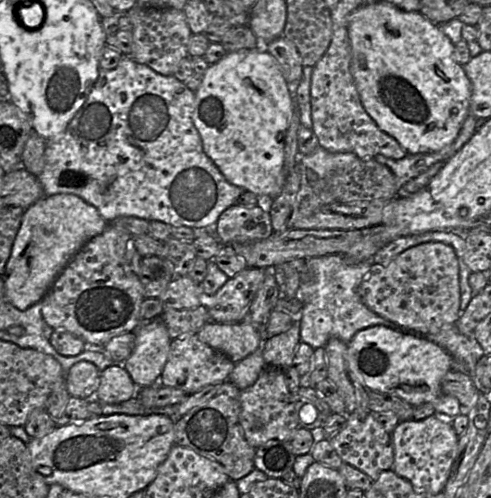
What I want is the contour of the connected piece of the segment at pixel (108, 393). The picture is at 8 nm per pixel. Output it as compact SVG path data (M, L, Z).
M116 364L101 371L94 398L100 403L119 404L135 396L138 390L124 366Z

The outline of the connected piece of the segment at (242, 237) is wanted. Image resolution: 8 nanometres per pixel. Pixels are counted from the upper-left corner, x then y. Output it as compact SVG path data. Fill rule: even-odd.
M260 198L254 207L234 204L219 216L215 223L216 238L223 245L251 243L267 239L273 234L271 198Z

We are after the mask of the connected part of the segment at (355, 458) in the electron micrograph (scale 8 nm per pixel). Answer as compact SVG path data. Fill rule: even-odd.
M373 412L369 413L365 419L360 419L357 415L347 414L347 421L344 427L329 439L344 463L361 470L373 482L379 478L383 471L392 470L394 462L392 436L377 421Z

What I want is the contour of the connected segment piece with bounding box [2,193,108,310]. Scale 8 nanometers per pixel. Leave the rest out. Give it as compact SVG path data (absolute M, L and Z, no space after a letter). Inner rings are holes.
M73 194L45 196L25 209L21 226L6 264L4 280L5 299L19 310L26 310L41 302L56 278L64 271L82 247L92 238L103 233L108 222L97 208Z

